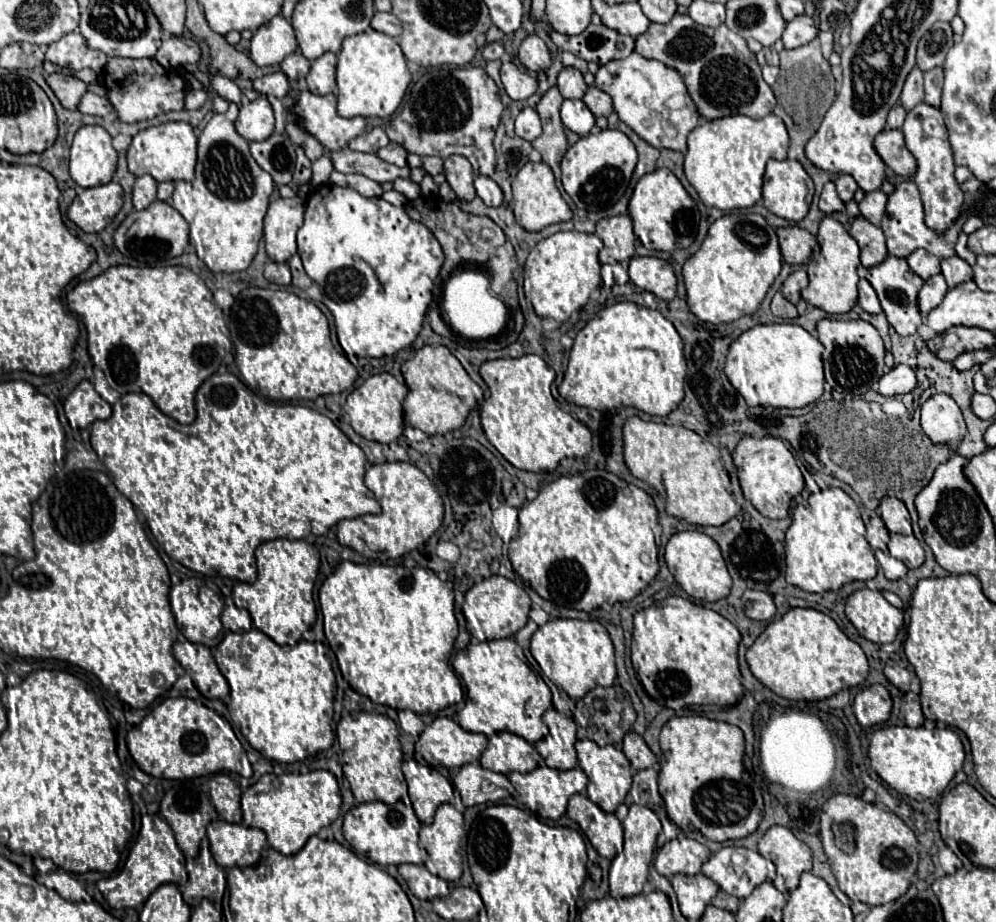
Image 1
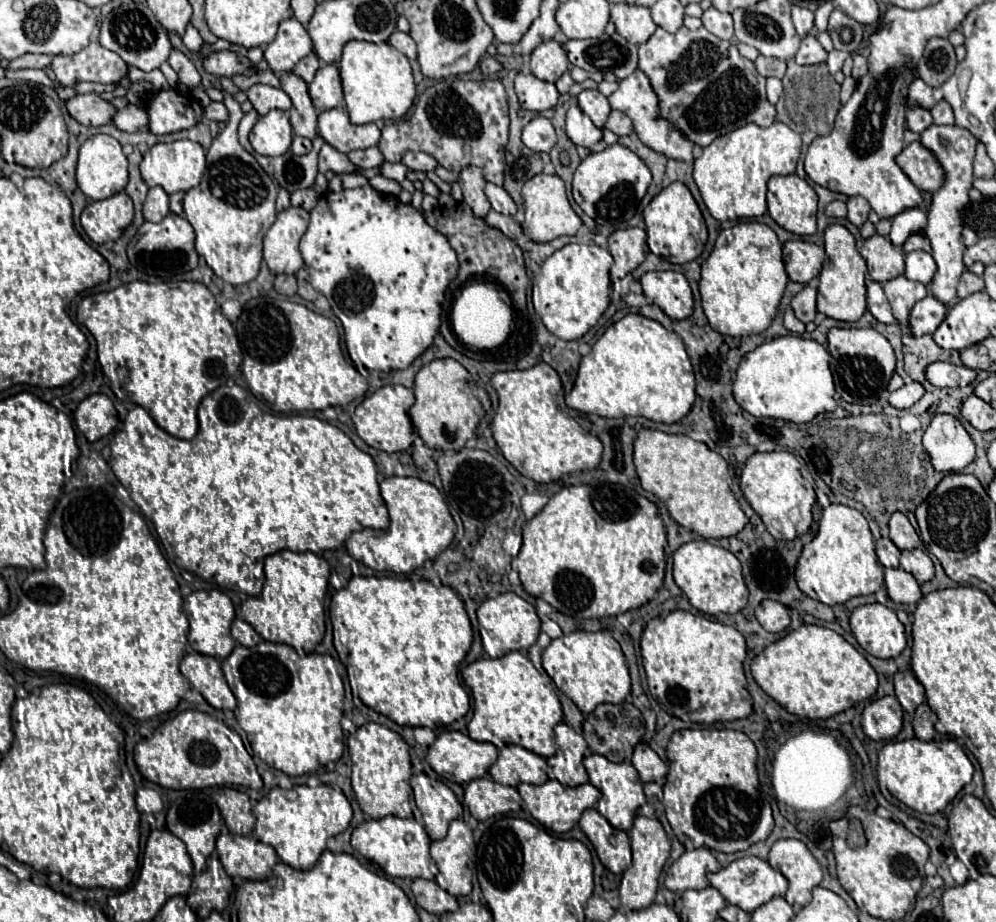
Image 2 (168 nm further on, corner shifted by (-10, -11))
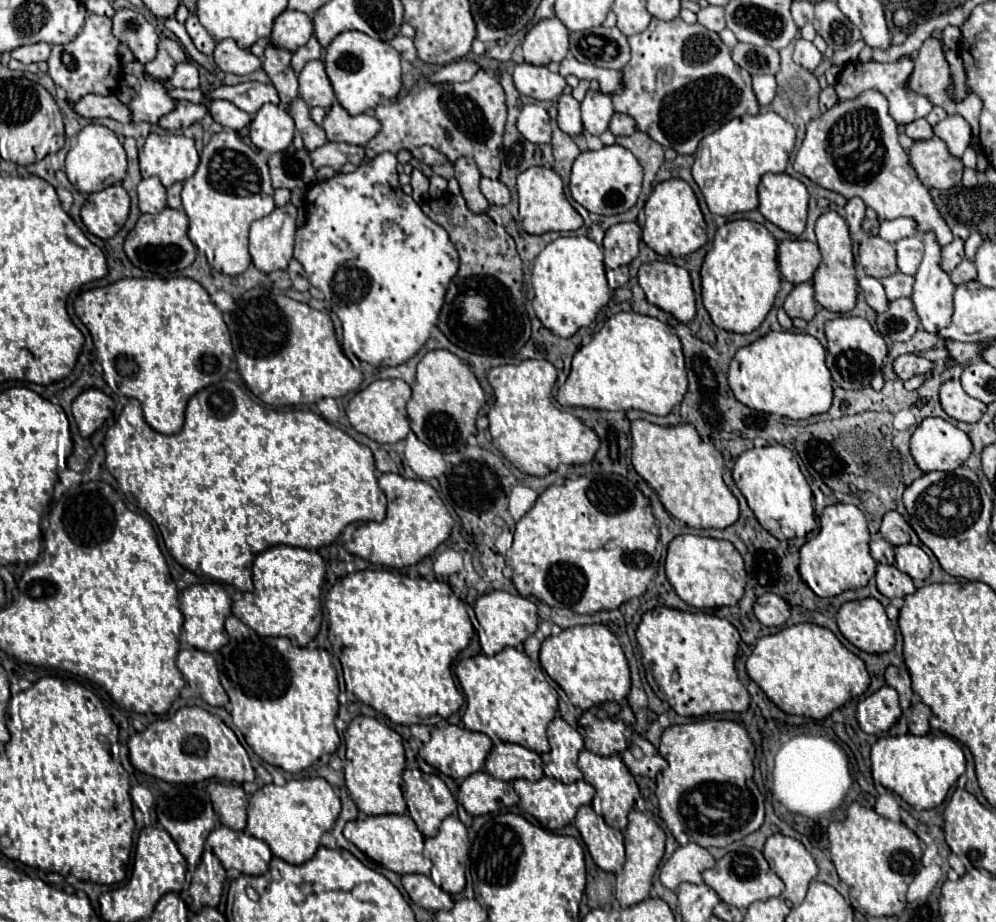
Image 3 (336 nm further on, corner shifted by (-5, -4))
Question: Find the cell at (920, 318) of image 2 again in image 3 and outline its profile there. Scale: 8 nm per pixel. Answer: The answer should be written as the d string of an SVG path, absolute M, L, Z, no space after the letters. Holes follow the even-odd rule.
M896 299L884 313L878 313L876 325L878 331L892 341L908 341L918 329L918 315L914 315L910 299Z

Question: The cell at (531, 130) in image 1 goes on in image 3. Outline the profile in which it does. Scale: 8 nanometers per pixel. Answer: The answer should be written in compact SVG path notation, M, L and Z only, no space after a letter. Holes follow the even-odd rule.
M536 103L524 105L518 117L518 131L530 139L530 143L550 143L548 111Z

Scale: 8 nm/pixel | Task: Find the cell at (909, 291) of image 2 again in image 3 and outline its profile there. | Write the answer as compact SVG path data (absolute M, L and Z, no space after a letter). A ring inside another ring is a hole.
M896 271L894 275L884 277L882 279L882 285L884 285L884 291L886 291L888 301L894 301L894 299L900 299L900 297L910 297L912 295L914 277Z

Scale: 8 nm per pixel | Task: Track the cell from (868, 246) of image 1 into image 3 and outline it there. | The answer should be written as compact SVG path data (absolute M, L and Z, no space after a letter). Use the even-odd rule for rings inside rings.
M870 235L858 249L858 265L870 277L876 277L876 279L888 277L898 271L896 251L888 241L880 239L878 235L876 237Z

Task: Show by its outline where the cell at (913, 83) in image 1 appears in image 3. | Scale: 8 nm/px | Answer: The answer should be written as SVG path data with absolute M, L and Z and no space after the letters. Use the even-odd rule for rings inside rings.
M918 119L918 123L910 123L904 127L904 133L914 141L928 141L934 137L932 127L926 123L926 119Z

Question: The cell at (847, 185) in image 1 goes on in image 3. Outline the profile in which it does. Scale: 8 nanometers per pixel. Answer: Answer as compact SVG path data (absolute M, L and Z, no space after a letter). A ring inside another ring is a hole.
M854 197L846 203L846 221L848 221L848 227L850 227L850 233L856 235L860 229L862 229L862 221L864 221L864 211L866 211L866 205L862 199Z

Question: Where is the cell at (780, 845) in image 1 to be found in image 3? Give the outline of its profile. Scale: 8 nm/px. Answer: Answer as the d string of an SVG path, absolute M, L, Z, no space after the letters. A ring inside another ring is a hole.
M776 833L766 839L762 849L770 869L784 881L784 899L792 905L800 905L806 897L810 881L816 877L818 867L806 847L792 837Z

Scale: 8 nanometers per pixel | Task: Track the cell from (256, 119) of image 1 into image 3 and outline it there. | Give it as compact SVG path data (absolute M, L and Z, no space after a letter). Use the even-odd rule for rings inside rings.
M266 103L250 123L252 143L268 153L278 153L290 147L294 137L294 119L284 107Z

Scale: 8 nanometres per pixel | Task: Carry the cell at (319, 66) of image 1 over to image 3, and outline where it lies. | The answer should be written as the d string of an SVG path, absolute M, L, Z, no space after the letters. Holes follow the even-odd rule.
M310 61L298 75L300 89L298 95L306 101L308 107L332 107L336 103L336 95L326 77L322 61Z

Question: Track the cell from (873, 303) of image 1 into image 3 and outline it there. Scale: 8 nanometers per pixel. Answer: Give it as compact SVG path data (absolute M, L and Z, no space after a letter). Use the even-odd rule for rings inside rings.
M860 277L858 281L864 297L866 297L866 303L876 311L876 313L884 313L888 309L888 299L886 299L886 293L884 293L884 287L878 279L874 277Z

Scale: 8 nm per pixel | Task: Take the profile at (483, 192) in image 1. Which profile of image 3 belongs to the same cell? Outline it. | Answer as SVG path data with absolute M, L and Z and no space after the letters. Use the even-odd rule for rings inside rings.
M482 177L480 191L488 199L490 205L508 205L510 203L510 191L502 181L492 181Z

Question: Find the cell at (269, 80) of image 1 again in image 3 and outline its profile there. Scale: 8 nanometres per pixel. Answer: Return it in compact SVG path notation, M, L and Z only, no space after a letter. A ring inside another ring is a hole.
M248 81L248 83L240 83L234 87L218 87L212 89L208 93L210 99L228 99L232 101L236 107L240 107L242 111L254 115L264 103L274 103L278 105L278 93L274 89L274 85L264 85L258 81Z

